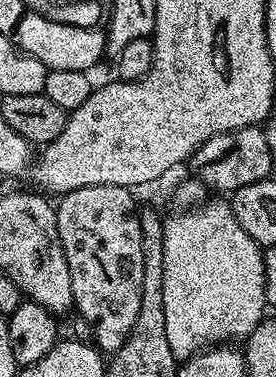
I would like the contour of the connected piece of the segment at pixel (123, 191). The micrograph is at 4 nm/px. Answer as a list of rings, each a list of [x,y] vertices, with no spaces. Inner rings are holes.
[[[89,186],[61,195],[56,202],[58,231],[68,260],[68,272],[72,276],[74,310],[82,314],[94,329],[93,345],[102,352],[121,348],[128,340],[140,311],[141,285],[144,284],[140,206],[134,203],[130,194],[133,193],[125,186]]]

